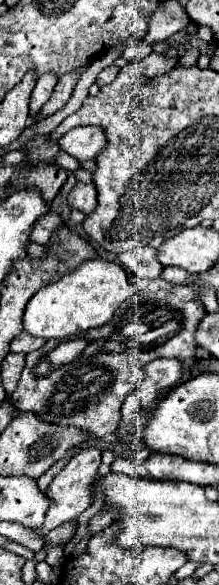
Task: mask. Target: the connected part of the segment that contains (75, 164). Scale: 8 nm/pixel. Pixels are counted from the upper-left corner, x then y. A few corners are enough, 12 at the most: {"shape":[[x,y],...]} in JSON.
{"shape":[[61,150],[56,164],[75,172],[81,168],[79,161]]}

